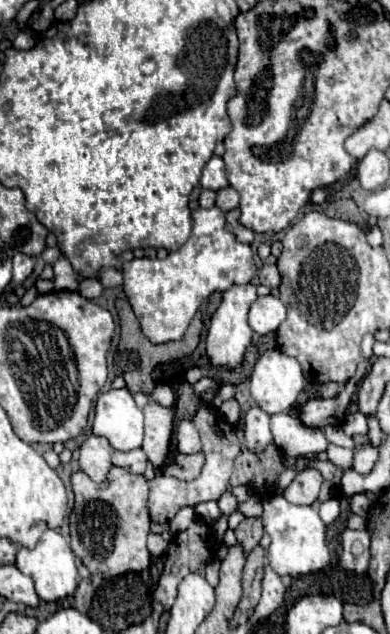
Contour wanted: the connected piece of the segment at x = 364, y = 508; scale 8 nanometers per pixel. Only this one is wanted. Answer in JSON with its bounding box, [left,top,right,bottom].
[350,494,372,517]

